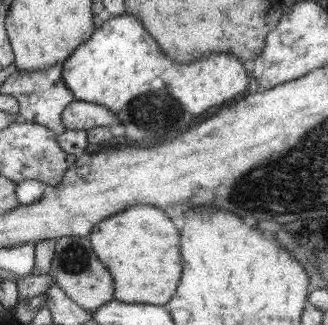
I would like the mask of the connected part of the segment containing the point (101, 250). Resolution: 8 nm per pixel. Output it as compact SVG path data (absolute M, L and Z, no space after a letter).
M139 204L98 223L88 235L96 257L115 278L116 298L128 304L164 306L177 293L184 274L181 231L154 205Z

